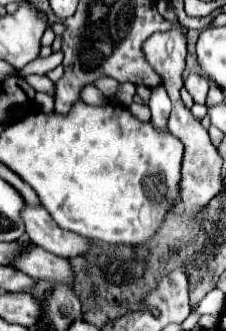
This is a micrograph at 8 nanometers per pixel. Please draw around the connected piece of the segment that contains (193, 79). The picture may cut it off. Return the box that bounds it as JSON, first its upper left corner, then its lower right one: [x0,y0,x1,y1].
[185,74,209,104]

